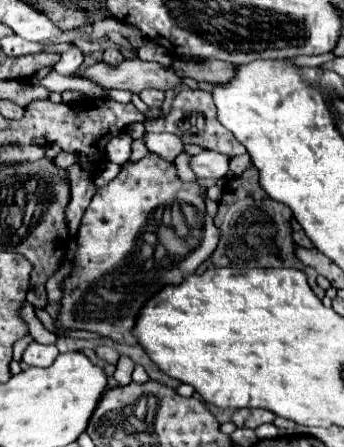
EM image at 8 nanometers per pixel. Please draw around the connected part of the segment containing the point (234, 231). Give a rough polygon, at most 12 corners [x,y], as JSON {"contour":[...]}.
{"contour":[[258,170],[226,182],[220,244],[198,268],[298,268],[292,212],[266,196]]}

